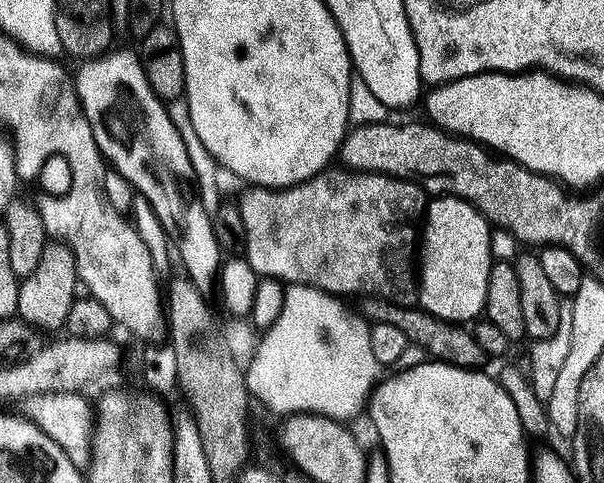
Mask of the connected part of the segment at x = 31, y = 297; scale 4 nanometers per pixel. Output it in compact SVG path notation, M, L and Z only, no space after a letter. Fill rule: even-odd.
M49 241L38 268L21 281L18 296L19 321L25 327L33 326L36 330L45 330L52 334L48 336L59 335L68 325L70 308L74 308L81 286L78 264L71 246L67 242Z

